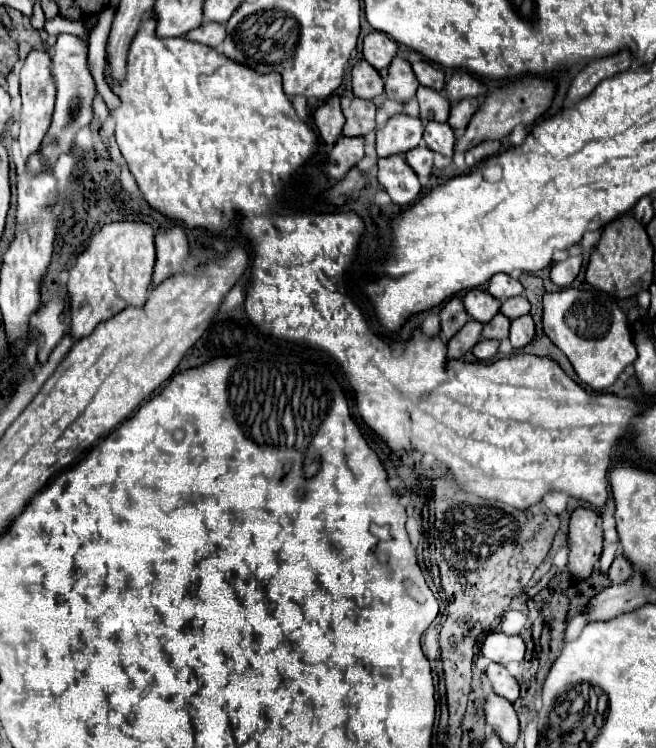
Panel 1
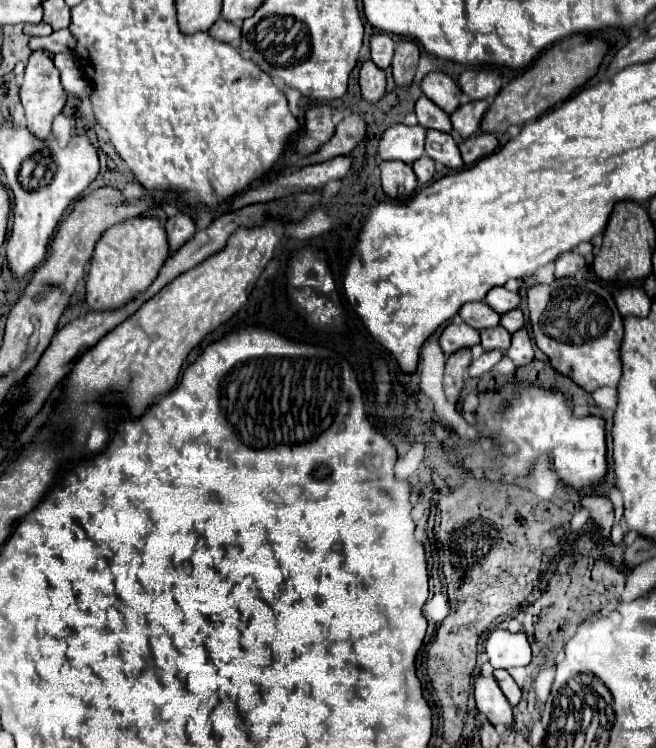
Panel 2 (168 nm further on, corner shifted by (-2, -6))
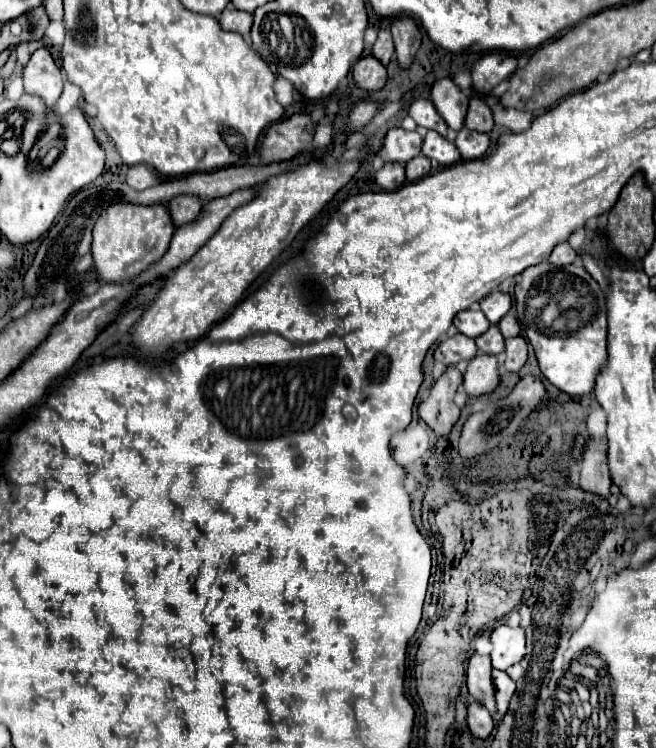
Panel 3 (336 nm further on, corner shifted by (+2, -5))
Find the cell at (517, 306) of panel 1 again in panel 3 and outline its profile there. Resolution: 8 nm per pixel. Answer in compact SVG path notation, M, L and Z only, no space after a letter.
M508 313L508 315L498 323L498 327L500 327L500 331L502 331L502 335L504 335L506 339L520 335L520 325L518 325L518 321L516 321L516 317L514 317L512 313Z

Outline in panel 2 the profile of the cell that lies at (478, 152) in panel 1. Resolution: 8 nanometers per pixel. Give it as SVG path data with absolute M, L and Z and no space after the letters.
M476 134L474 138L468 138L460 144L460 152L462 152L462 160L464 164L474 164L480 158L492 154L498 148L498 140L494 134Z

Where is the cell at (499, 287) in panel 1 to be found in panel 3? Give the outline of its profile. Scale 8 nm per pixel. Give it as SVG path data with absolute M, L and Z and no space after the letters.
M494 291L494 293L490 293L488 297L484 297L480 301L480 307L482 307L486 319L492 325L498 325L498 321L510 311L510 305L512 305L510 295L508 293L500 293L500 291Z

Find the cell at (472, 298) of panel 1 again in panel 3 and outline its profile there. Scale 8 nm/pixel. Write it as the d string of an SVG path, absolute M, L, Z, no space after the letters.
M470 309L460 311L454 317L454 325L462 335L466 335L470 339L476 339L478 335L482 335L490 327L490 323L482 311L470 311Z

